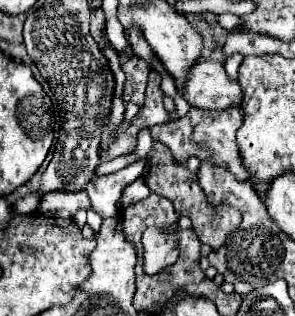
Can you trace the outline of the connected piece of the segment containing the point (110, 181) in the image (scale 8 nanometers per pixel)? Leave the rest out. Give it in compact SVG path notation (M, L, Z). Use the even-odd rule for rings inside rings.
M139 159L131 165L127 165L125 169L111 173L111 175L93 177L93 181L85 187L89 201L91 201L91 209L97 215L101 215L103 219L115 217L119 213L117 201L121 199L125 185L129 185L131 181L141 177L143 167L145 167L145 159Z

